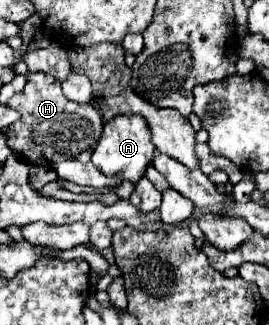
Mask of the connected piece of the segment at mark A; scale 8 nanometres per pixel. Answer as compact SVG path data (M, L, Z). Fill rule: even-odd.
M117 115L111 121L105 121L103 133L93 151L91 163L107 177L123 173L123 179L137 183L145 175L145 169L153 157L153 151L155 151L155 145L151 143L151 133L145 119L141 119L139 115Z

